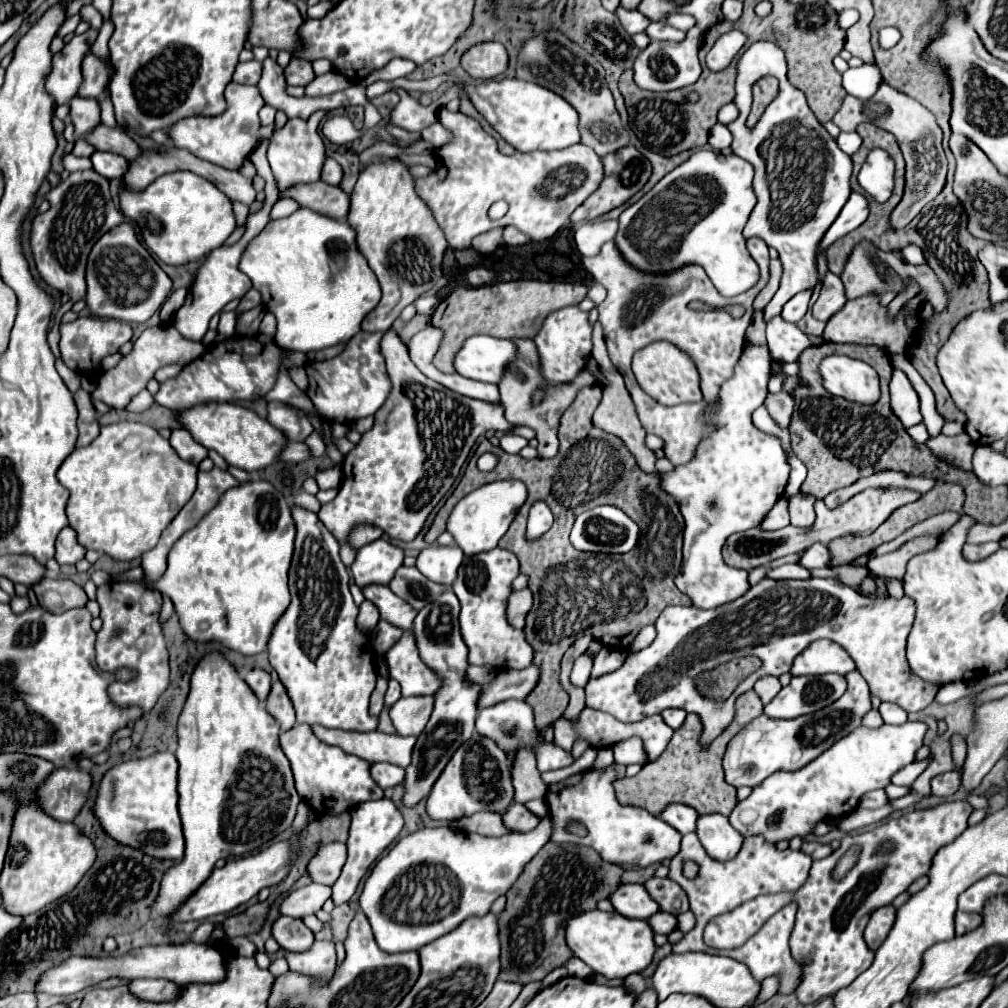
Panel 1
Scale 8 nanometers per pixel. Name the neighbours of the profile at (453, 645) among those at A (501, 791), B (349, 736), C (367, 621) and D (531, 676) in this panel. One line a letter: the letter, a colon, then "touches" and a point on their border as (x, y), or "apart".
A: touches (447, 763)
B: touches (411, 753)
C: apart
D: touches (476, 698)

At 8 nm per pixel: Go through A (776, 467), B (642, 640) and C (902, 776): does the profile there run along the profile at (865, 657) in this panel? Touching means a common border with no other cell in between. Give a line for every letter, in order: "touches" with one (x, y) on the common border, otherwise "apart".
A: touches (722, 603)
B: touches (649, 644)
C: apart

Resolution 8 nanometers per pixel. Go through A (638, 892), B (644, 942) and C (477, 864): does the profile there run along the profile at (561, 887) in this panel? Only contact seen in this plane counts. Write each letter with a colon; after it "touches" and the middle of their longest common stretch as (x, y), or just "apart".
A: touches (612, 890)
B: touches (564, 931)
C: touches (525, 864)

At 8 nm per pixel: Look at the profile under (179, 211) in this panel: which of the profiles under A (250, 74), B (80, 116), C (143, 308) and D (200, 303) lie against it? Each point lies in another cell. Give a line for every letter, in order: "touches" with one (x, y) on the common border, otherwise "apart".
A: apart
B: apart
C: touches (132, 224)
D: touches (215, 248)

